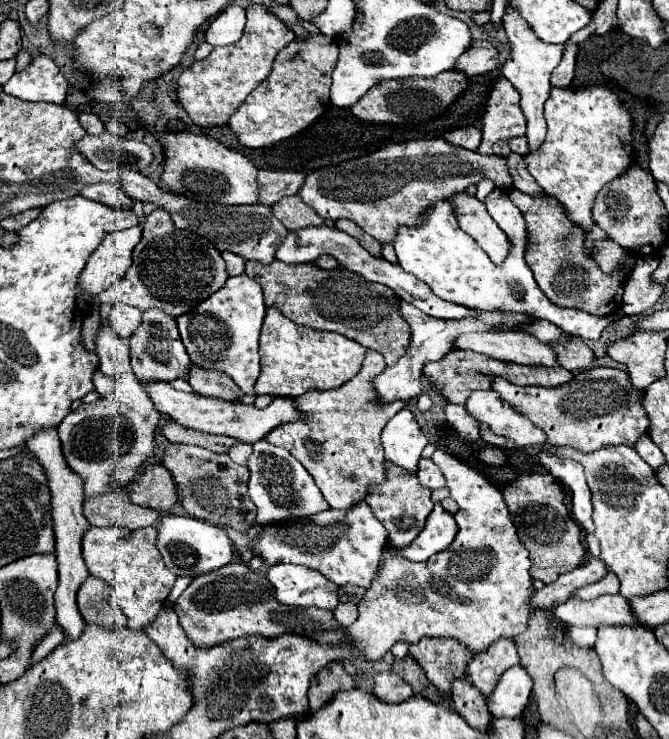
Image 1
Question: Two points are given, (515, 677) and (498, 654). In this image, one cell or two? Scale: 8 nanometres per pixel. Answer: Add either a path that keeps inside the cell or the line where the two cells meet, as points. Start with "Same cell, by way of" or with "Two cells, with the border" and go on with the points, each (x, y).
Two cells, with the border (486, 698), (491, 693), (494, 693), (501, 675), (507, 669), (520, 664)

